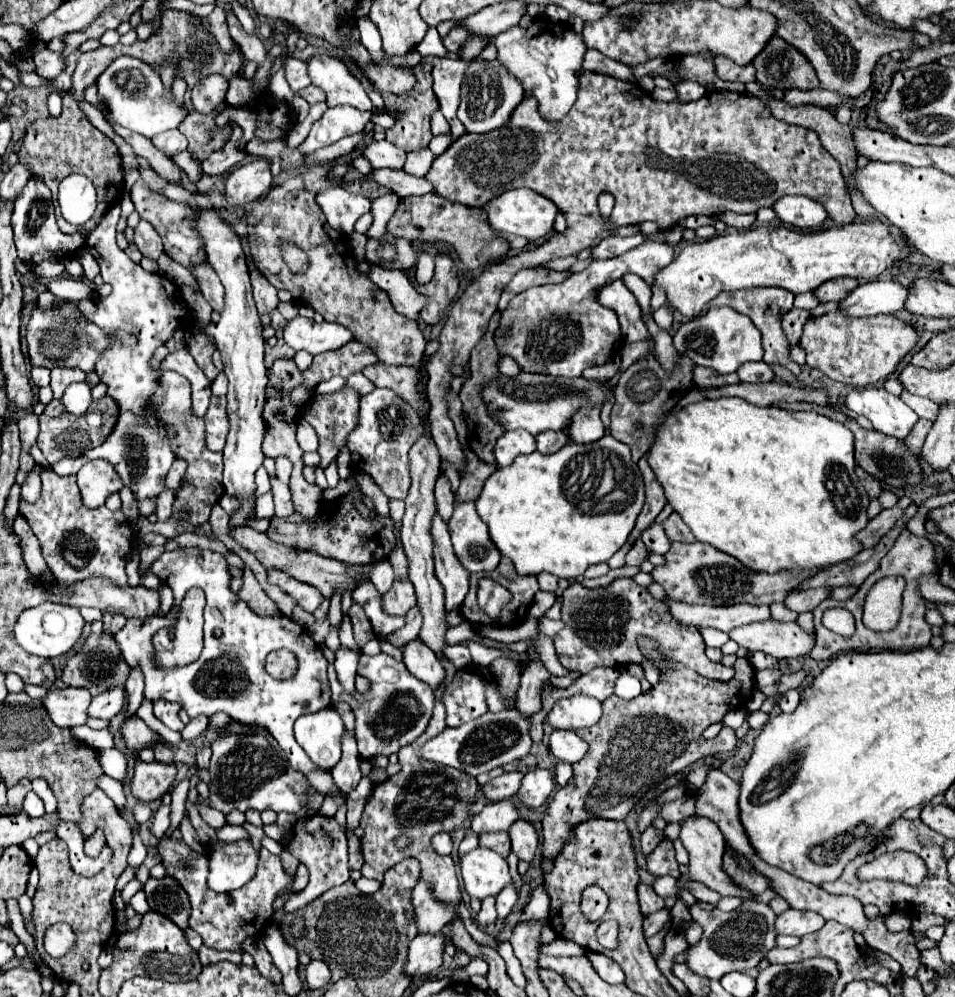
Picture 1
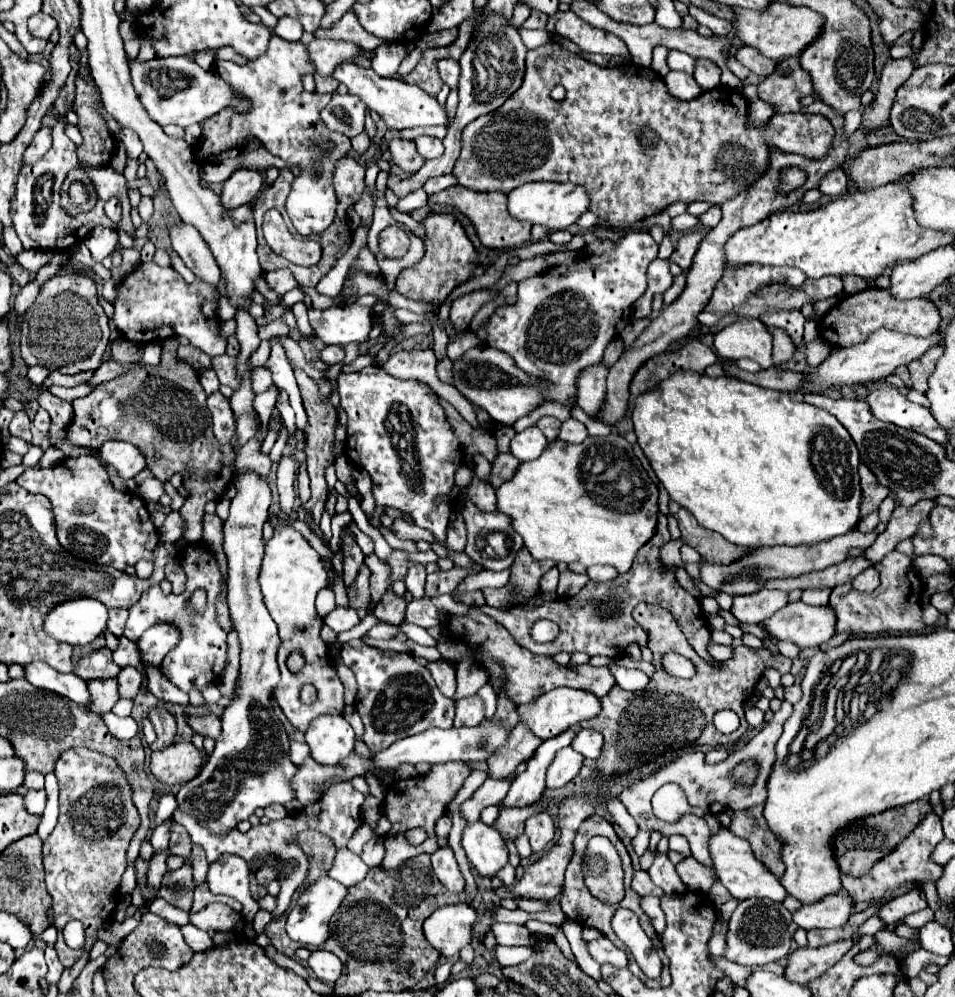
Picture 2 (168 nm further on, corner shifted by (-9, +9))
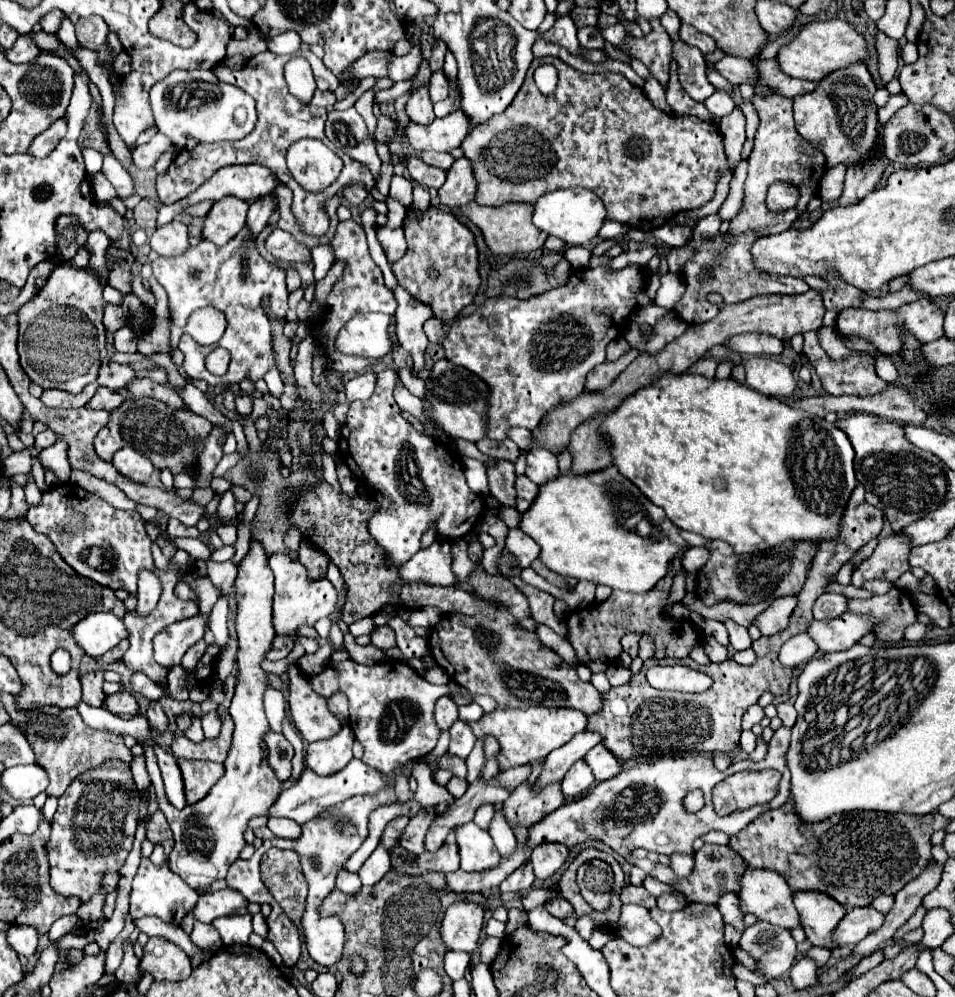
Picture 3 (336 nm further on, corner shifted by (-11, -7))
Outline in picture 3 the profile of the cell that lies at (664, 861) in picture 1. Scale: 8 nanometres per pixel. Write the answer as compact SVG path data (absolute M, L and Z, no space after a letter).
M675 852L669 858L671 858L669 868L675 872L675 876L683 878L683 876L691 874L691 868L693 868L693 856L691 854L679 854L679 852Z

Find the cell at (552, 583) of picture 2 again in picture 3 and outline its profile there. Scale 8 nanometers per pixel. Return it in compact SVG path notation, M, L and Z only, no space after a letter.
M515 576L515 588L519 588L527 598L529 598L529 606L531 606L531 616L533 620L537 622L543 622L545 626L549 626L551 630L555 630L557 634L561 636L567 636L567 628L565 624L553 614L553 596L531 586L531 584L525 584L519 576Z

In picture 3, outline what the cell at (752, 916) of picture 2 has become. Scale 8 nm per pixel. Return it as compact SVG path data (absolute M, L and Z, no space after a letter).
M757 922L743 932L739 948L749 952L761 964L761 976L765 980L777 978L787 972L797 958L797 946L785 928L775 928L767 922Z

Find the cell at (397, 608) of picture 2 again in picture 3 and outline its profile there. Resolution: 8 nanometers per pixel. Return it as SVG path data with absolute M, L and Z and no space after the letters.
M385 624L385 626L377 626L371 634L371 644L381 648L381 650L389 650L395 646L395 632Z

